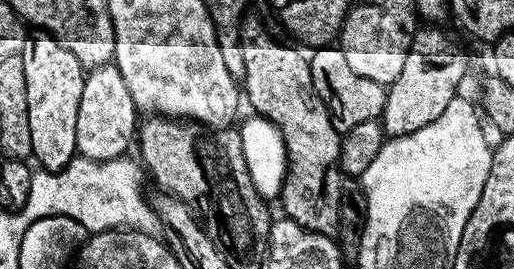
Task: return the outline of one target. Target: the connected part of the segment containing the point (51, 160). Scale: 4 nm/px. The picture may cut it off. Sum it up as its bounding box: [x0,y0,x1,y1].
[24,32,86,170]

